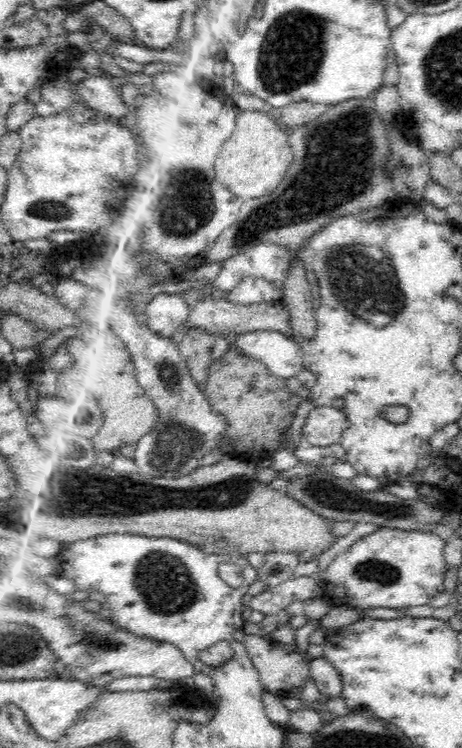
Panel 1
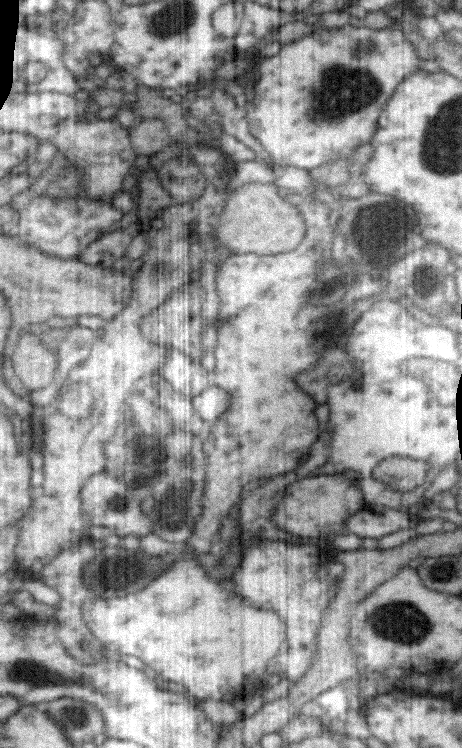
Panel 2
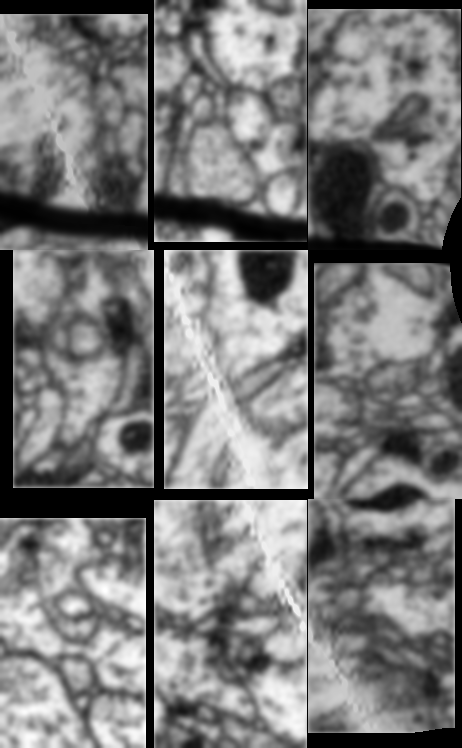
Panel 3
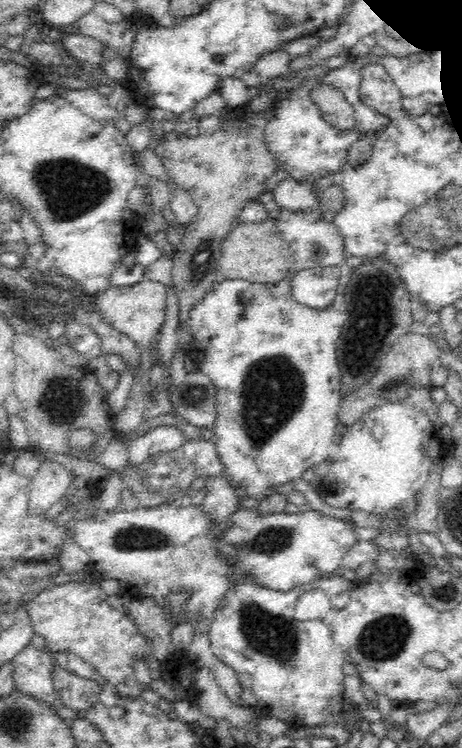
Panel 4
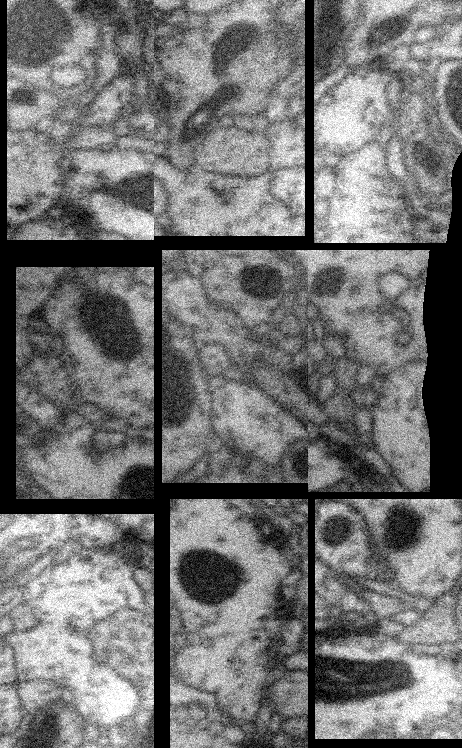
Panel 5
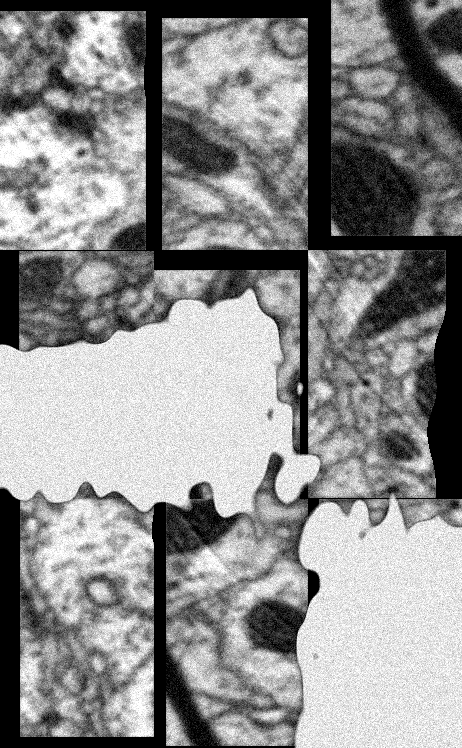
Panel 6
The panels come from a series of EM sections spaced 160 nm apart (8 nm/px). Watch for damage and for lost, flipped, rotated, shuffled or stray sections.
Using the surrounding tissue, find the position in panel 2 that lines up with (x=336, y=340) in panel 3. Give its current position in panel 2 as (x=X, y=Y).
(x=350, y=437)

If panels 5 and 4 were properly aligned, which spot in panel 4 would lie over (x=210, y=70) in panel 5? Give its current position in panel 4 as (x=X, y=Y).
(x=229, y=174)

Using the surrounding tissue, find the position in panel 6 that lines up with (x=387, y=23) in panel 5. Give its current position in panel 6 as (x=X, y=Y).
(x=355, y=326)

